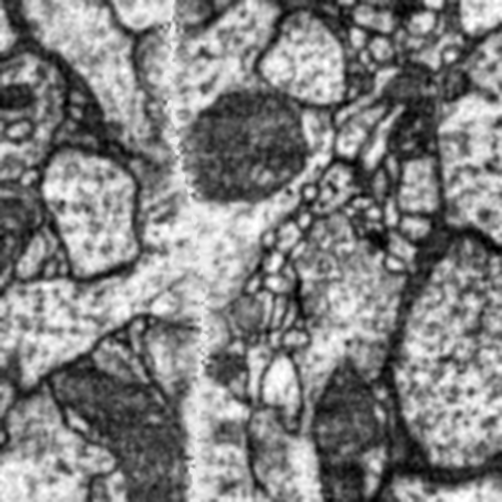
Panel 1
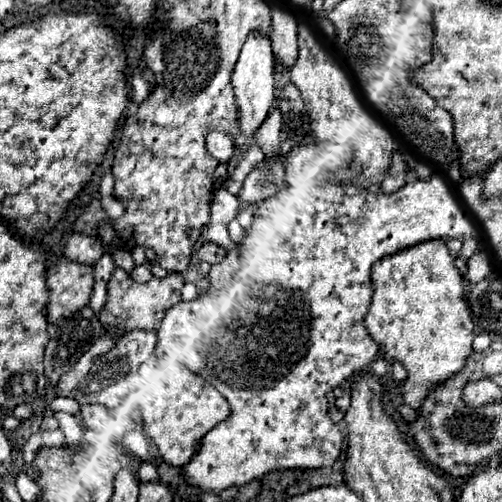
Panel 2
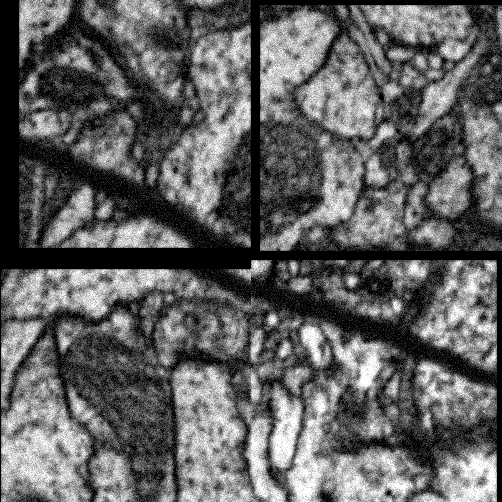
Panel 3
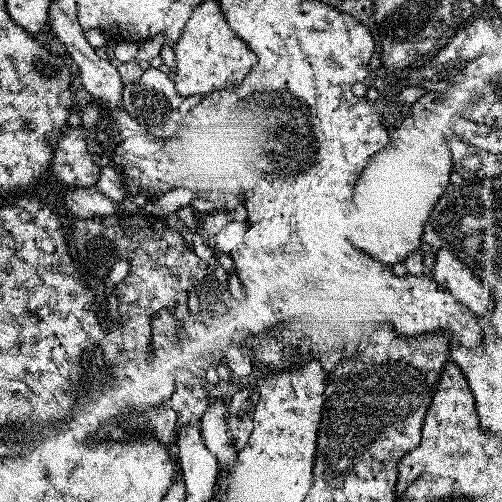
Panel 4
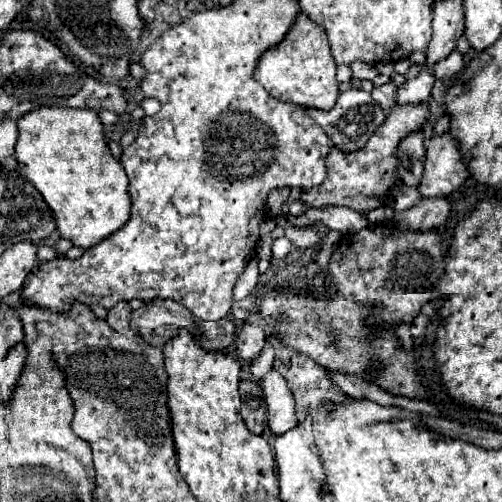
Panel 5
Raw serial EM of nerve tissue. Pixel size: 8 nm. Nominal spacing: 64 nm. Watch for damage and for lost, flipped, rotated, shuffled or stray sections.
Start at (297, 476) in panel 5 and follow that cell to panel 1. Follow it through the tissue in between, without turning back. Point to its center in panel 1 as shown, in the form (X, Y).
(281, 388)

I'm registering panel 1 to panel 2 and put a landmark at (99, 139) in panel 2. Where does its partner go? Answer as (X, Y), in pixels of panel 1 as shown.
(420, 332)

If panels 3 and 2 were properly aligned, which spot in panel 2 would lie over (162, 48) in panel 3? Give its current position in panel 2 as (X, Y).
(367, 458)

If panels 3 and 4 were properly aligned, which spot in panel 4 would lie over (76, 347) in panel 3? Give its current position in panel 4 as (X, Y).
(419, 374)

